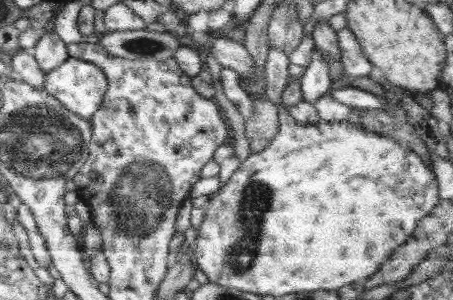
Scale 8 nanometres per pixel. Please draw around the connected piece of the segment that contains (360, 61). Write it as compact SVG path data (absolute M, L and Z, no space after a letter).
M346 27L338 31L337 39L342 50L341 63L344 67L344 74L333 83L333 89L350 87L352 81L368 76L372 71L372 63L368 61L350 28Z

